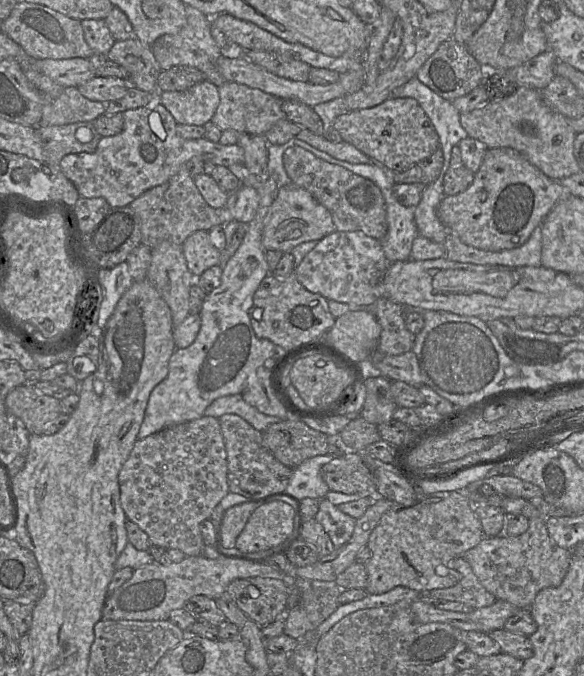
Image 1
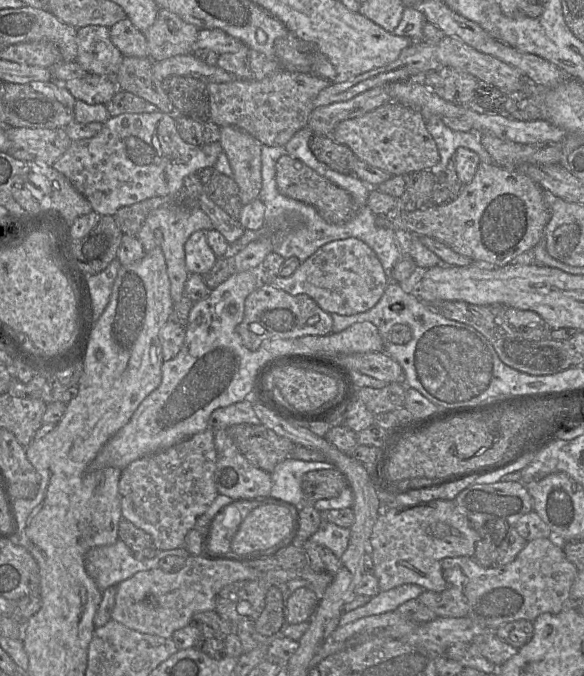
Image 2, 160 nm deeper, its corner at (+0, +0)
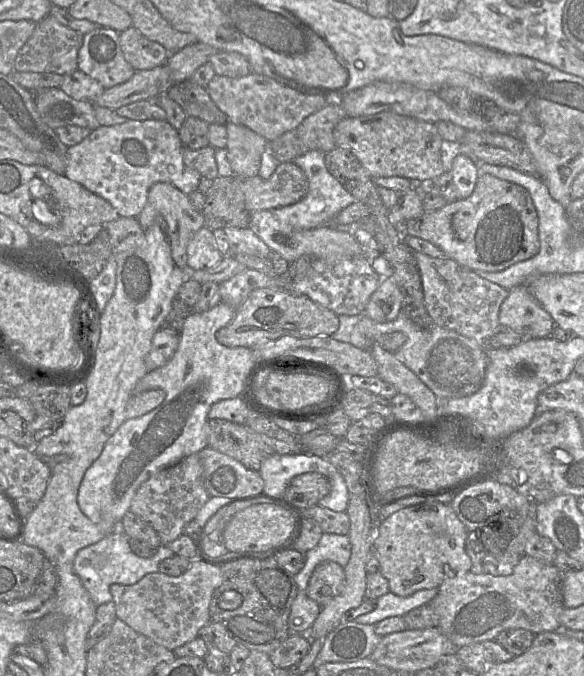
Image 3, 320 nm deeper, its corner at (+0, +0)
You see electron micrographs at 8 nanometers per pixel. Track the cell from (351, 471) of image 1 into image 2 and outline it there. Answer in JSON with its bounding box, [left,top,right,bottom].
[301,467,348,505]

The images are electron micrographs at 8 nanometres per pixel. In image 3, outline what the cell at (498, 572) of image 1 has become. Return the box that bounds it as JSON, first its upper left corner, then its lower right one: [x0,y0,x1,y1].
[429,555,564,648]

